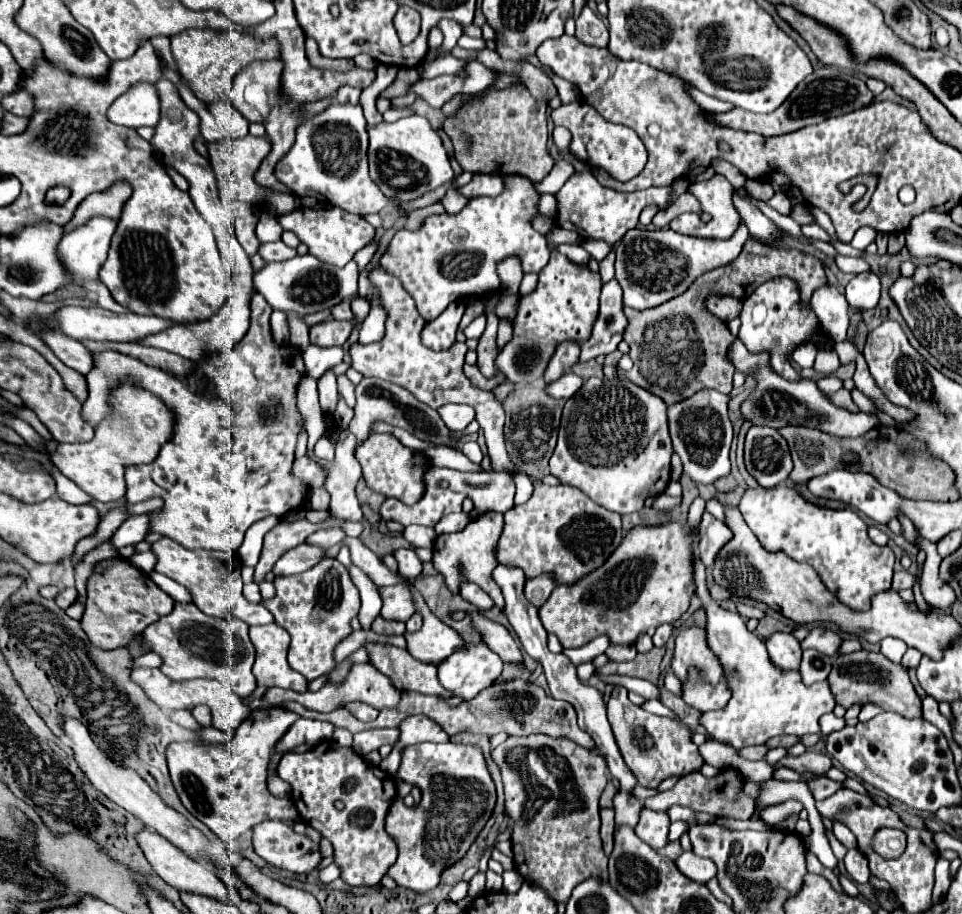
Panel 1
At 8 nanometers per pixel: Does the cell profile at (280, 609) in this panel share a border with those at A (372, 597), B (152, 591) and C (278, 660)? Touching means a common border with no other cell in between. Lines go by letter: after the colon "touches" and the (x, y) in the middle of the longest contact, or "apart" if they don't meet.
A: touches (353, 583)
B: apart
C: touches (287, 649)

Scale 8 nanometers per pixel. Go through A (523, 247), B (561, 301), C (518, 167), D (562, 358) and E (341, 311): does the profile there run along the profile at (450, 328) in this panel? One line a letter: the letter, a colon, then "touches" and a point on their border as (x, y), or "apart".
A: touches (446, 307)
B: apart
C: apart
D: apart
E: apart

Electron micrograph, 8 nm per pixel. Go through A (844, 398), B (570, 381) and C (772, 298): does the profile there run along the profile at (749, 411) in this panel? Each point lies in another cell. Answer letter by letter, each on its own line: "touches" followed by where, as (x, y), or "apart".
A: touches (841, 406)
B: apart
C: touches (780, 374)

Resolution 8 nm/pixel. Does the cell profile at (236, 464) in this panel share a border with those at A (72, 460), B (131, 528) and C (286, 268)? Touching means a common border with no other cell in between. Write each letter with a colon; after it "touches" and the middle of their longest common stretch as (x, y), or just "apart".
A: touches (160, 446)
B: touches (148, 522)
C: touches (265, 299)

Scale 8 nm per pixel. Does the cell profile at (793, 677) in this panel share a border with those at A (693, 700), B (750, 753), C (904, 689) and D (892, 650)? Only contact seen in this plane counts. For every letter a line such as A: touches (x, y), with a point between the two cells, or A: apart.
A: touches (727, 701)
B: touches (750, 745)
C: touches (831, 692)
D: apart

